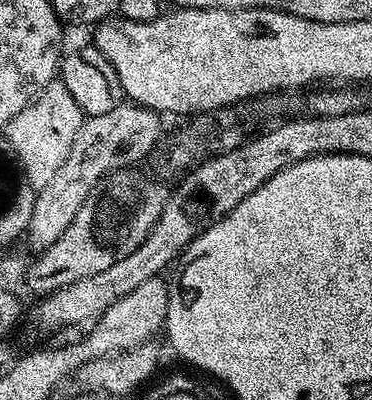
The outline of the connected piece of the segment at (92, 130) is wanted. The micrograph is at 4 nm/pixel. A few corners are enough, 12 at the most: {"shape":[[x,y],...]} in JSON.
{"shape":[[122,103],[84,118],[36,192],[26,241],[63,235],[95,185],[156,145],[158,112]]}

